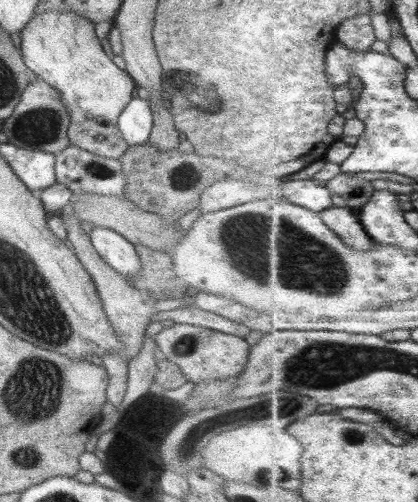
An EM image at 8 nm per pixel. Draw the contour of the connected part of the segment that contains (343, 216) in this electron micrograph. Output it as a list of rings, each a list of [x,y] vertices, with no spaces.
[[[349,206],[329,207],[322,210],[320,215],[325,224],[353,248],[360,251],[368,251],[372,248],[372,238],[365,230],[363,223],[359,222],[360,217],[355,216]]]

